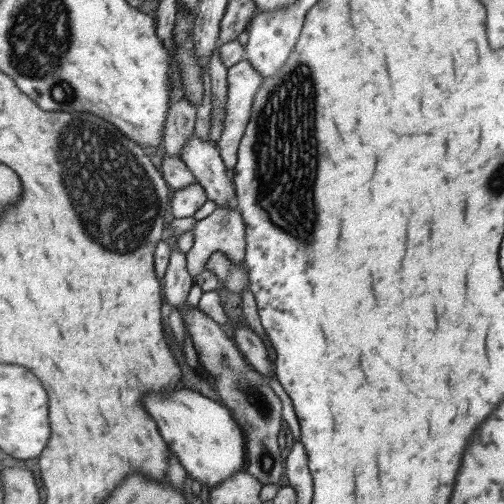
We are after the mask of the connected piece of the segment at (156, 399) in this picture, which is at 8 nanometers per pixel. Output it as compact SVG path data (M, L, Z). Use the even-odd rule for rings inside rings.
M182 384L161 396L149 396L143 404L155 420L159 436L165 438L163 442L177 457L186 474L207 490L231 478L235 472L244 470L247 462L243 435L225 406Z

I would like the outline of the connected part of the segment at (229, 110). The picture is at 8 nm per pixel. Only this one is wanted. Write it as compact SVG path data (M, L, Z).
M244 58L227 69L225 117L223 117L223 129L221 129L221 135L219 135L215 147L218 149L219 156L225 167L225 173L227 173L227 178L229 178L229 180L232 180L233 169L236 164L239 139L243 131L246 130L252 105L251 102L253 102L253 96L257 88L259 88L261 81L261 74L259 74L257 70L253 70L253 66Z

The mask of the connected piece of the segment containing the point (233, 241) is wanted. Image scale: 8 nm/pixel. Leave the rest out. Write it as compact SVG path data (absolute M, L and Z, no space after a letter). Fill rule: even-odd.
M215 206L215 209L205 218L198 220L192 229L193 245L189 248L189 251L185 253L186 257L186 270L192 280L195 280L195 276L200 272L203 272L206 261L213 252L221 252L227 261L233 267L241 268L244 264L245 253L245 228L242 218L235 207L223 208L223 206Z

